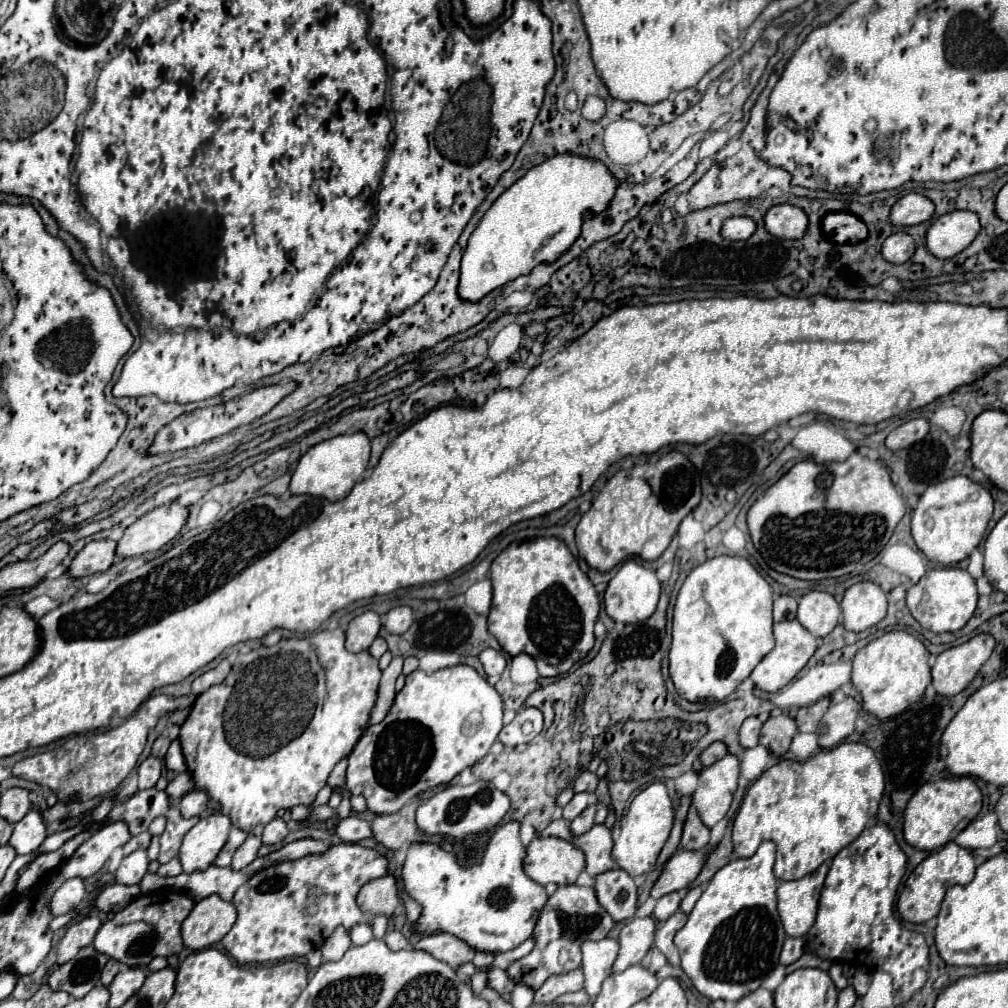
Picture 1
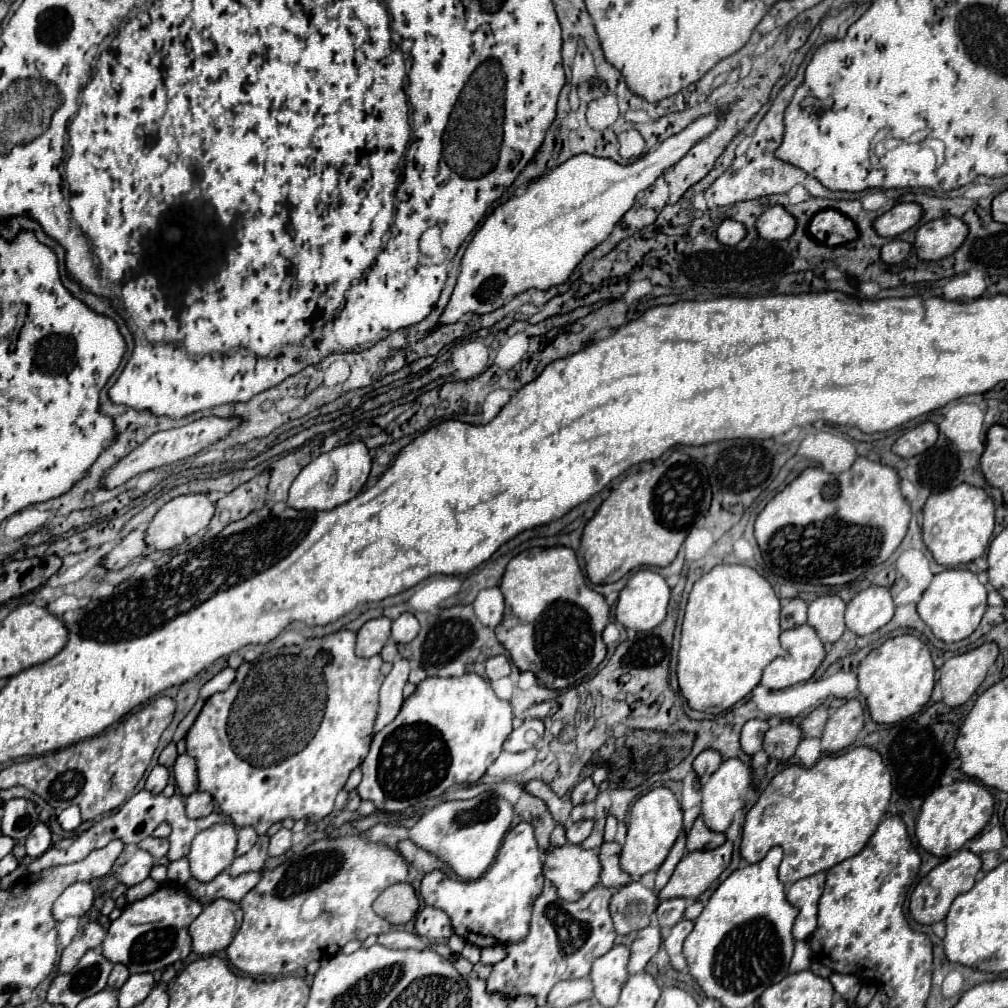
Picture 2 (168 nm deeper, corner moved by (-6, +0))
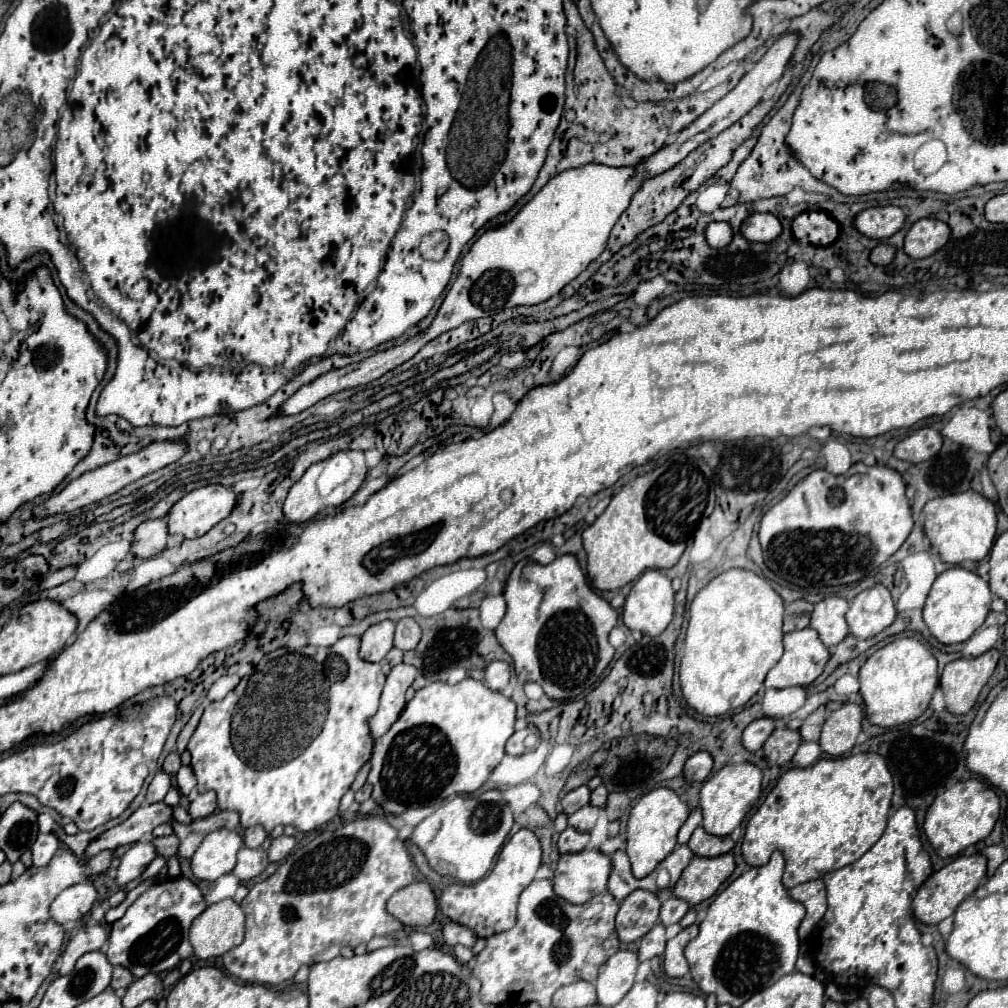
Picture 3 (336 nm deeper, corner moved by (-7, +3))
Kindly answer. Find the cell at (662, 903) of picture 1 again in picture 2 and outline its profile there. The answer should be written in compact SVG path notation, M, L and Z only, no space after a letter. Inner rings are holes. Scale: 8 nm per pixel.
M673 898L673 900L663 900L657 908L657 920L659 920L659 926L661 928L671 928L675 926L681 918L683 918L683 912L687 908L687 900L685 898Z

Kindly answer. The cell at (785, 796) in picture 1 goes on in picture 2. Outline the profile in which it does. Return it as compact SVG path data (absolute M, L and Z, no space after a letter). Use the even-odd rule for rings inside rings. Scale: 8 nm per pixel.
M867 746L837 756L827 754L811 768L787 766L769 782L757 804L747 812L741 856L749 864L755 864L773 846L781 846L785 856L780 864L779 880L783 884L825 872L865 848L887 814L891 790L887 766L879 752Z

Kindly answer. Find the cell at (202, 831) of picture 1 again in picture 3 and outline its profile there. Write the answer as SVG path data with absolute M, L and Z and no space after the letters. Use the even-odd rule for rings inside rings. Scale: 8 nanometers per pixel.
M216 829L204 837L194 857L190 859L192 873L198 881L216 881L230 873L236 865L236 853L242 847L242 837L230 829Z

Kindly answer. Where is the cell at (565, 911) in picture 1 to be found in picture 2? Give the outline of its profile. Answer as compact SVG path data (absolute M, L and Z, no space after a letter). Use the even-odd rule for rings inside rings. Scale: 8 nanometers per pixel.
M598 884L577 902L565 902L557 896L555 888L543 890L533 902L531 928L525 940L507 944L507 956L493 964L487 978L487 992L505 998L535 996L537 1006L545 1006L549 990L561 980L587 978L591 964L607 954L615 944L615 928L609 916L609 902L615 894L613 888Z

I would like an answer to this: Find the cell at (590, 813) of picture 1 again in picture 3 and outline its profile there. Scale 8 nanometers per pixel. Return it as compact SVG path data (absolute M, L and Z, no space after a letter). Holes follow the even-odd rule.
M566 827L562 833L560 833L560 839L558 839L558 849L560 853L576 853L576 851L582 851L590 841L590 833L588 831L576 831L572 827Z

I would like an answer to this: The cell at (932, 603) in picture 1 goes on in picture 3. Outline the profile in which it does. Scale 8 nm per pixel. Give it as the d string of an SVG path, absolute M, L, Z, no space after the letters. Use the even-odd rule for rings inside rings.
M950 567L944 573L940 573L928 593L926 605L924 605L924 621L930 629L930 633L944 645L950 643L962 643L966 641L986 619L990 611L992 593L988 587L988 581L984 581L980 575L962 569L962 567Z

